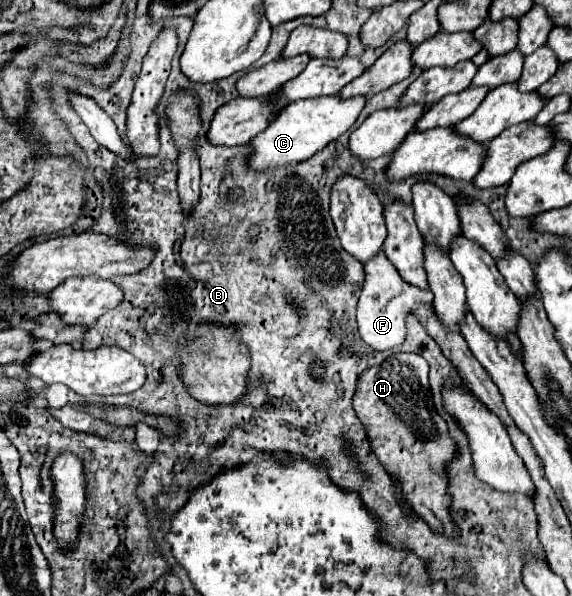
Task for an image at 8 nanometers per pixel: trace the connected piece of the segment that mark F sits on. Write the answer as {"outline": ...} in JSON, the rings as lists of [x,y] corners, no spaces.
{"outline":[[[382,252],[364,264],[364,272],[366,278],[356,306],[358,334],[374,350],[396,348],[406,338],[406,322],[404,322],[406,316],[410,316],[410,310],[414,310],[420,304],[432,304],[432,292],[420,290],[418,286],[404,282],[400,274],[394,270],[392,262],[388,262],[388,258],[384,258]]]}

